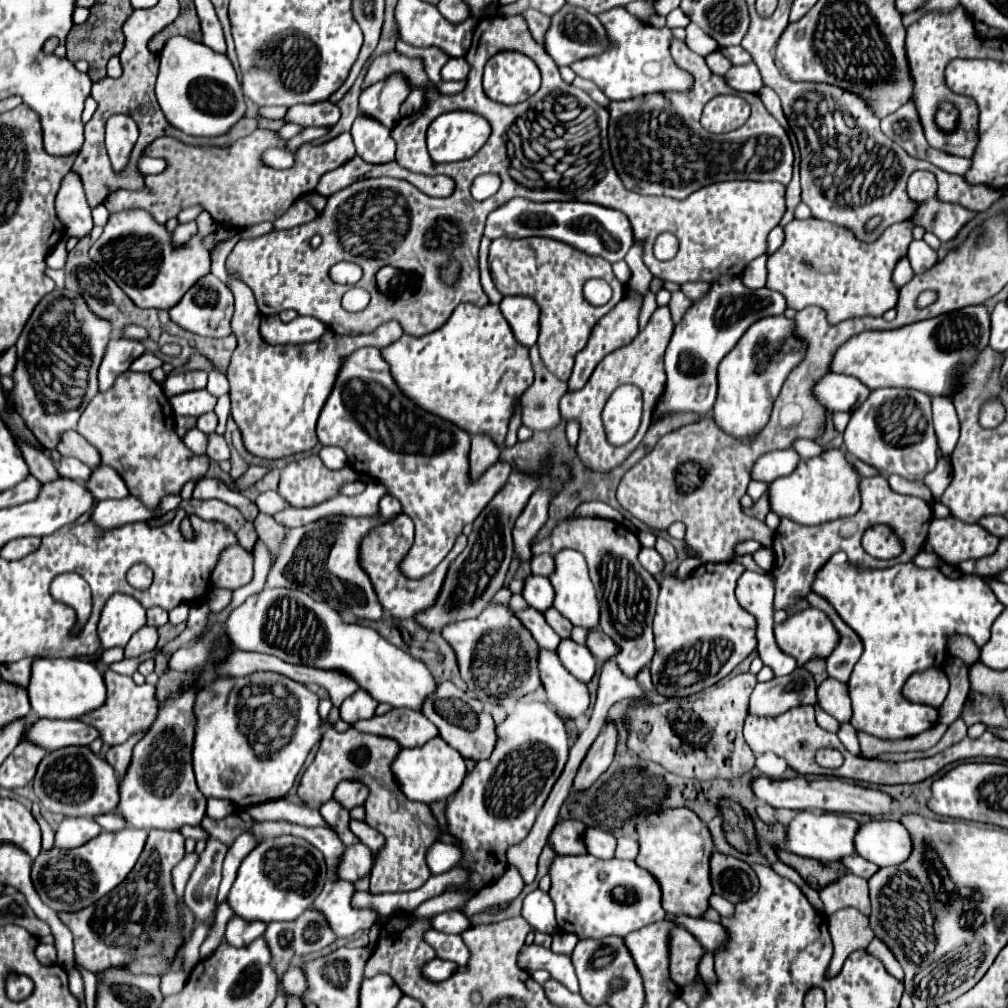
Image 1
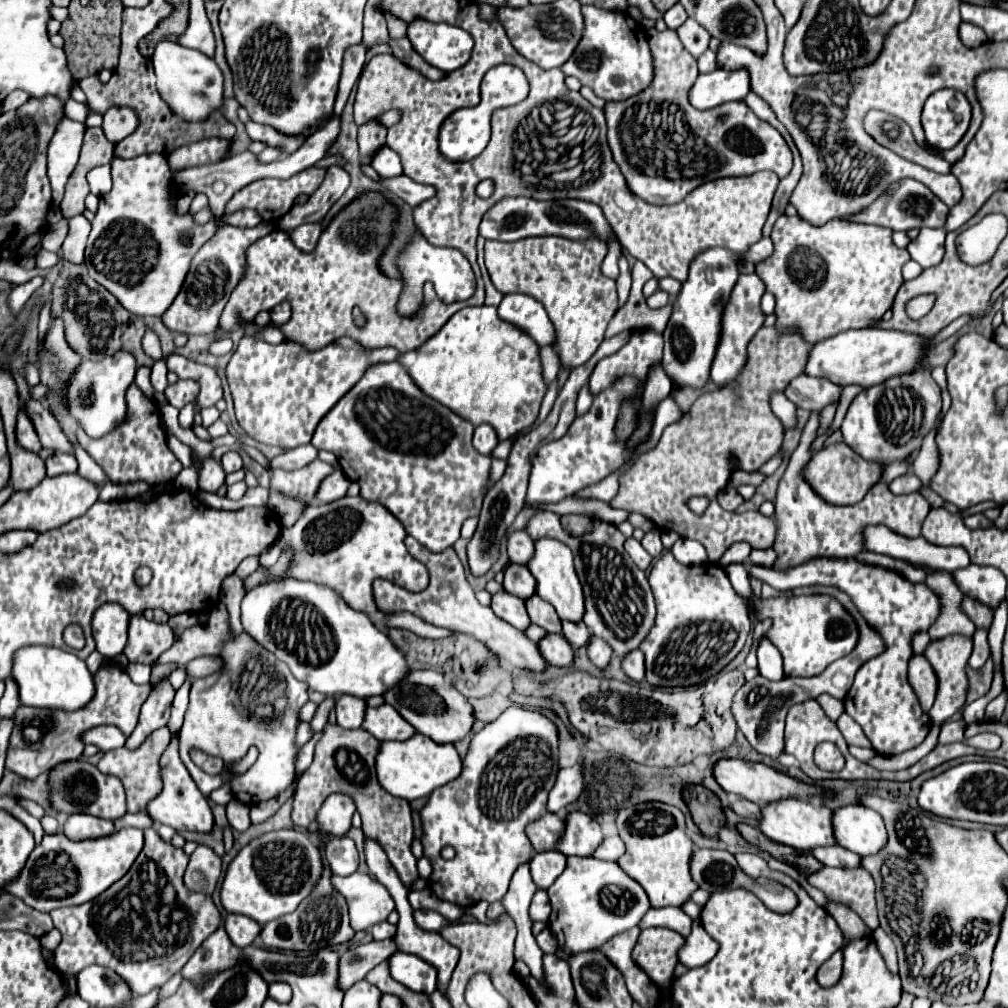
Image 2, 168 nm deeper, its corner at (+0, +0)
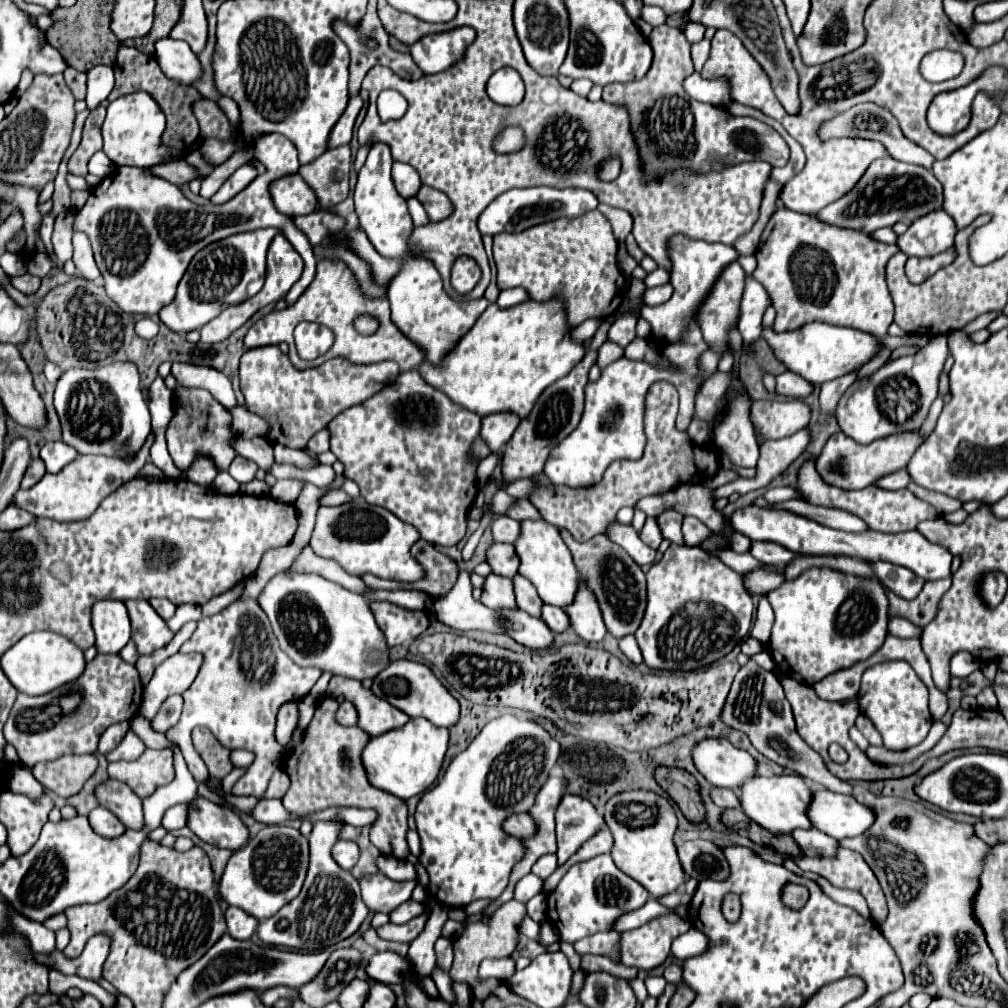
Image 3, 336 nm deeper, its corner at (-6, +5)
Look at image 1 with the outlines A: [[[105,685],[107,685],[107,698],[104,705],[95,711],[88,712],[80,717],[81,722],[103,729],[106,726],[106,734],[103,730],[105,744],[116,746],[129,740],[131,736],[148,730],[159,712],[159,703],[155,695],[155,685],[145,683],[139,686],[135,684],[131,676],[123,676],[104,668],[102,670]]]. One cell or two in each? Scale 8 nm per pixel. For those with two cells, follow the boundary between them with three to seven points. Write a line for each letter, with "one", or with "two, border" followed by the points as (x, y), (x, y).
A: one

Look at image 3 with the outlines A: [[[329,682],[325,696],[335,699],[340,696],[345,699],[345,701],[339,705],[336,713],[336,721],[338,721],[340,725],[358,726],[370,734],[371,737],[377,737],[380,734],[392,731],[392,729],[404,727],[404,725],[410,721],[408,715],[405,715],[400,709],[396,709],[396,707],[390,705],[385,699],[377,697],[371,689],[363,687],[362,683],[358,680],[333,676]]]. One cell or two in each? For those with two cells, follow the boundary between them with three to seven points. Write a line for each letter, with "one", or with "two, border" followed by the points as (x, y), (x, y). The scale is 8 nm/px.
A: two, border (345, 701), (348, 700), (356, 709), (357, 725)

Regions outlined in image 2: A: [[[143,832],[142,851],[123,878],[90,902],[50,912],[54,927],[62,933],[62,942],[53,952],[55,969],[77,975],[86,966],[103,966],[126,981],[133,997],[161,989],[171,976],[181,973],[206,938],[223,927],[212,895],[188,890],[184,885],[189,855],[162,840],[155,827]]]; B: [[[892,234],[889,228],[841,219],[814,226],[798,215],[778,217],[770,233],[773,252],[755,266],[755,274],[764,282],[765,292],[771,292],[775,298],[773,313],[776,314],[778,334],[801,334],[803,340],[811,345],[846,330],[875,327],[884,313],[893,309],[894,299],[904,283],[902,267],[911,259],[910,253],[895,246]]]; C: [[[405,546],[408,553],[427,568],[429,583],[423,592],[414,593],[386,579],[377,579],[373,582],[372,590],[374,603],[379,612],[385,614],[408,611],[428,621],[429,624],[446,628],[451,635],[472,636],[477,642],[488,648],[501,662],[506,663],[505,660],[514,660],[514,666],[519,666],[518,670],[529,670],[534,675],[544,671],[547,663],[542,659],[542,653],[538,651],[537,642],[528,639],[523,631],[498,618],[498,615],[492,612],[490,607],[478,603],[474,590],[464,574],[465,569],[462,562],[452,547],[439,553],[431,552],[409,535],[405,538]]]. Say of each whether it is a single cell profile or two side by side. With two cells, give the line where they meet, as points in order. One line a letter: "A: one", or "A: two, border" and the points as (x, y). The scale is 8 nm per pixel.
A: one
B: one
C: one

